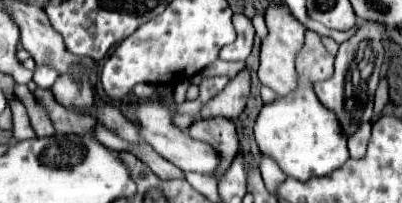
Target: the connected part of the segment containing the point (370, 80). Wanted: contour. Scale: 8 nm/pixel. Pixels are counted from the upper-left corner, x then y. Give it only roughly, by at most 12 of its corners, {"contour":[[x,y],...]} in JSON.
{"contour":[[359,23],[315,83],[345,137],[373,119],[385,25]]}

